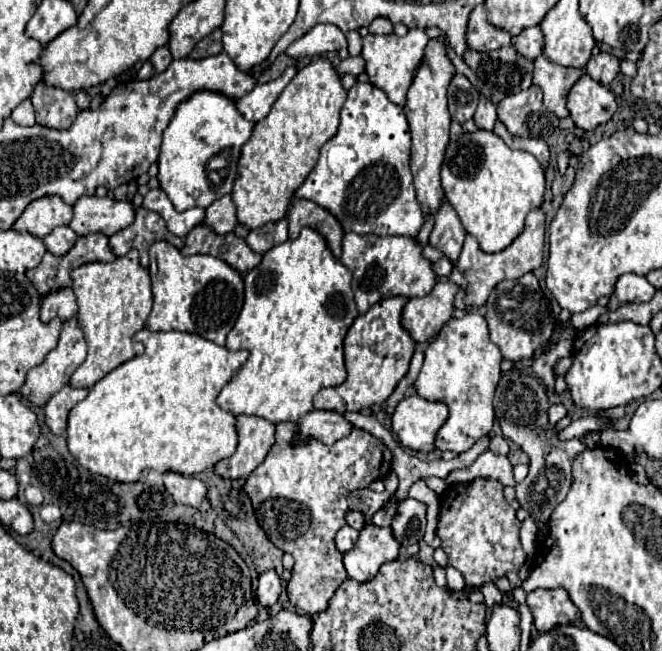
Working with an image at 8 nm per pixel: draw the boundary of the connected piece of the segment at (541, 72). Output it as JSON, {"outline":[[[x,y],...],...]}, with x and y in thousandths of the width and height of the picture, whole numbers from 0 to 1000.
{"outline":[[[811,86],[805,92],[805,129],[820,138],[820,160],[829,172],[835,172],[841,181],[853,181],[860,172],[853,166],[856,144],[863,132],[881,117],[881,108],[869,104],[847,104],[844,98],[835,98],[823,92],[823,86]]]}

